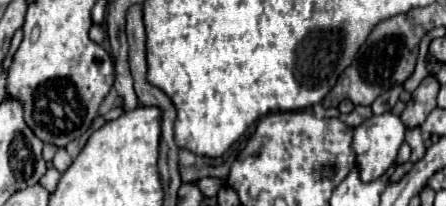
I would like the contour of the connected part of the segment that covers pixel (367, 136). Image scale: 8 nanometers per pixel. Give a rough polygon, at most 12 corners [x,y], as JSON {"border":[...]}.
{"border":[[393,112],[359,124],[353,150],[363,180],[389,170],[405,124]]}

